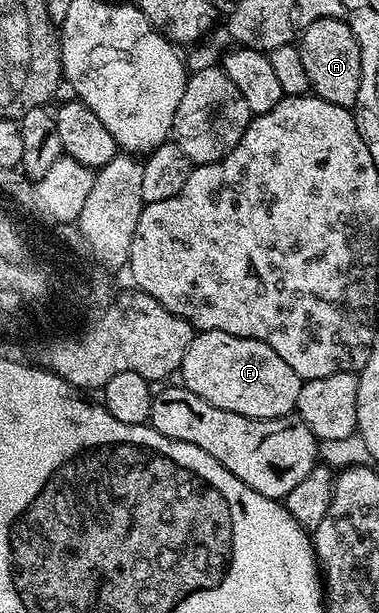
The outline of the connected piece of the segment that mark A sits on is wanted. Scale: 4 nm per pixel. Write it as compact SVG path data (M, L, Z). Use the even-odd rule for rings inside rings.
M321 18L310 21L297 40L301 63L309 78L311 92L333 106L354 109L361 90L361 50L359 39L346 19ZM303 36L303 37L302 37Z

